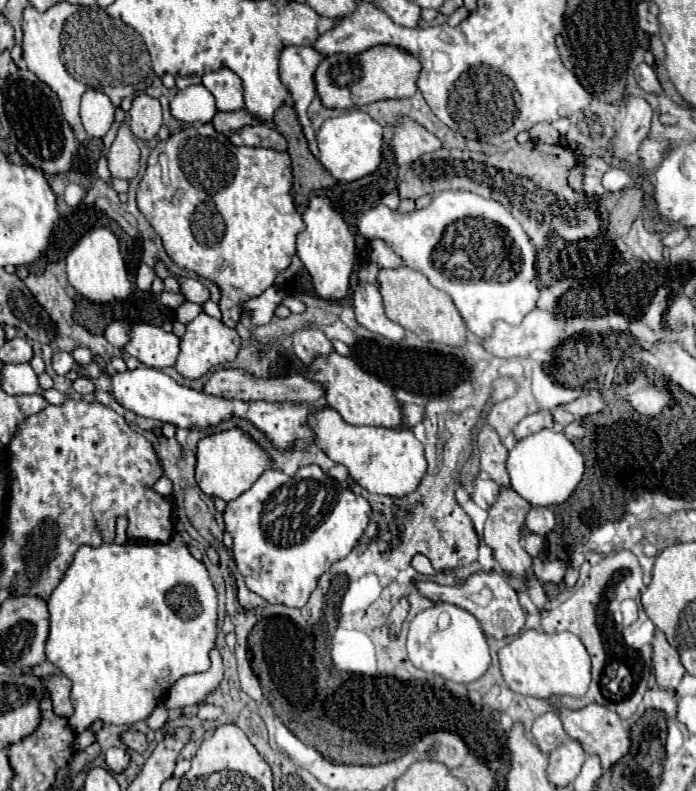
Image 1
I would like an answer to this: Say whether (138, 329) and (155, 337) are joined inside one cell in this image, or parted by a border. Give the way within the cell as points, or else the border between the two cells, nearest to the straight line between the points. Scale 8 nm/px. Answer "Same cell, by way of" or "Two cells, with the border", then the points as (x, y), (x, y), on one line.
Same cell, by way of (147, 336)

